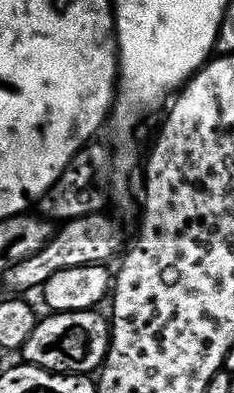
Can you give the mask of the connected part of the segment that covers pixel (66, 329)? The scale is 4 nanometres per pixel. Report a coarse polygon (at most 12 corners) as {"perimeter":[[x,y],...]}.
{"perimeter":[[98,310],[50,312],[21,359],[63,374],[103,367],[112,335]]}

